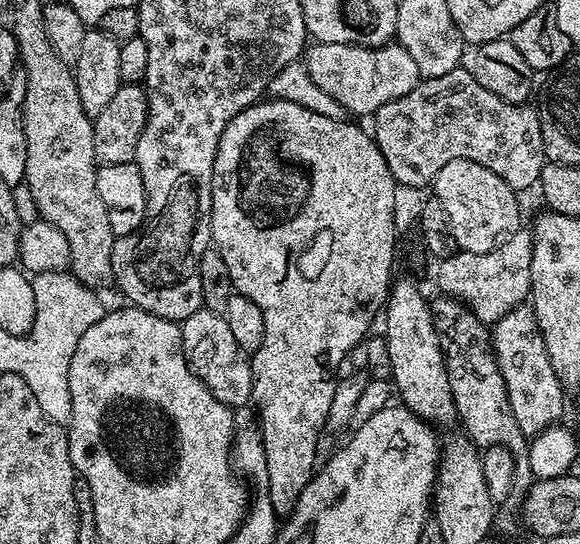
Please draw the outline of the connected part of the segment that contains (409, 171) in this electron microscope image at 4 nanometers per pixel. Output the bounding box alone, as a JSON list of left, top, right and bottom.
[371,65,546,193]

